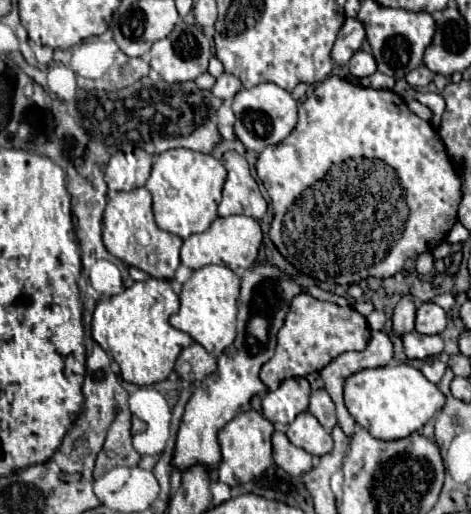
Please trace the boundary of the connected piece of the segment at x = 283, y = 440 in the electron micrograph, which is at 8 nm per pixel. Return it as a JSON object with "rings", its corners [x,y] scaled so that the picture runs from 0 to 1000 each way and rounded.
{"rings":[[[584,837],[580,840],[580,895],[592,911],[601,911],[618,926],[643,926],[665,911],[660,903],[660,883],[648,879],[643,872],[631,872],[614,860],[614,852]]]}

